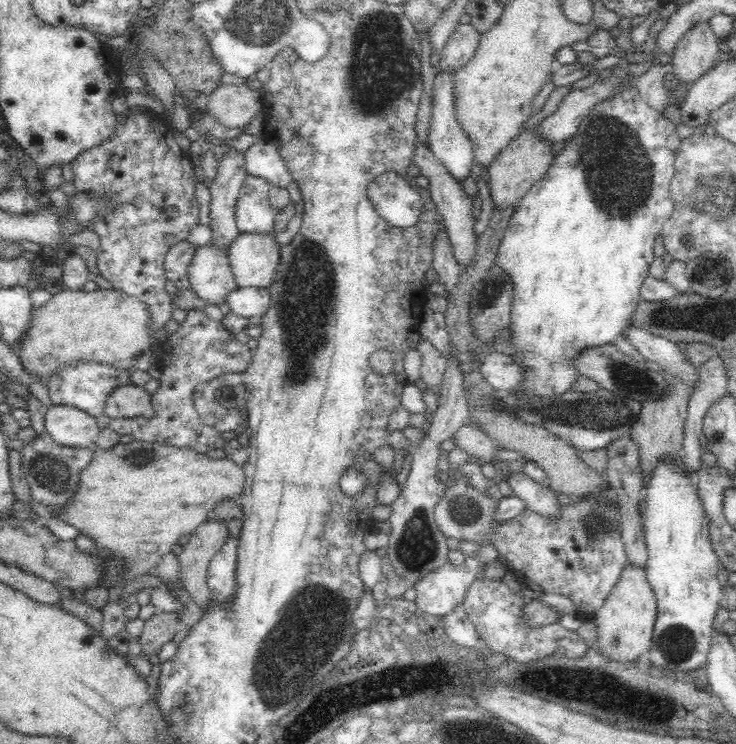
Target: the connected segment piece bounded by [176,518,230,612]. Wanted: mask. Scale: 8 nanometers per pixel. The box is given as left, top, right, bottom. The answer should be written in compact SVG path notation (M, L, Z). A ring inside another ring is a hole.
M212 518L191 532L182 542L180 554L177 554L180 571L176 578L181 580L183 588L190 593L202 612L210 604L210 587L206 583L208 566L228 535L226 519Z

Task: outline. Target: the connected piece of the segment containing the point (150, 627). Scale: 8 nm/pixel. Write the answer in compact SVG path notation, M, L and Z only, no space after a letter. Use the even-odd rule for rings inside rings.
M155 612L144 621L144 630L140 634L139 643L144 654L158 654L163 644L174 639L182 630L179 616L175 612Z

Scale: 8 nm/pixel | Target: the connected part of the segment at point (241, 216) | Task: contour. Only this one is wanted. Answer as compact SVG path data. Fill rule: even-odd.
M246 174L235 208L239 232L275 233L275 210L270 205L271 184L263 178Z

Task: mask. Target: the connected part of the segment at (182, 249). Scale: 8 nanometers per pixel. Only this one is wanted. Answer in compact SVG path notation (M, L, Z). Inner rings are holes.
M183 240L174 244L166 253L164 270L167 279L175 284L177 289L190 288L188 266L197 251L189 241Z

